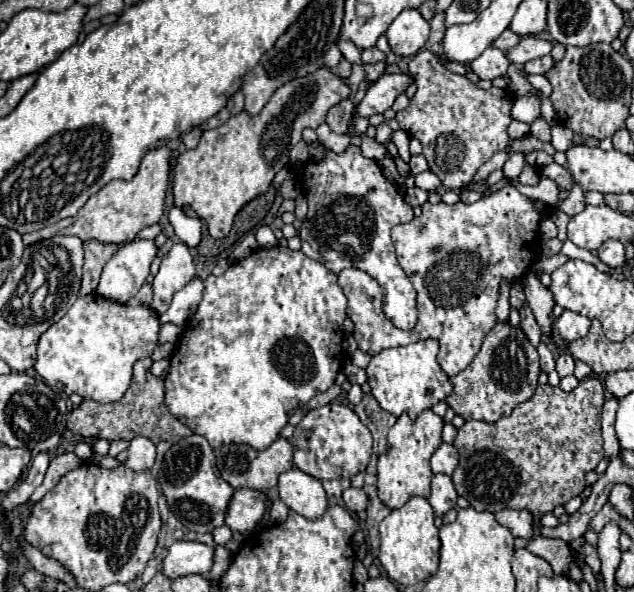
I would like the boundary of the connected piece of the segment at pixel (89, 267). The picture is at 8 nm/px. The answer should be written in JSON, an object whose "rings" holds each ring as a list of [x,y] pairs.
{"rings":[[[88,240],[88,242],[84,242],[84,276],[82,276],[82,288],[80,288],[80,294],[82,294],[82,296],[86,296],[86,294],[92,294],[92,292],[94,292],[94,290],[96,290],[96,286],[98,286],[98,280],[100,280],[100,272],[102,272],[102,268],[104,268],[104,264],[106,264],[106,262],[108,262],[108,260],[110,260],[110,258],[112,258],[112,254],[114,254],[114,252],[116,252],[116,250],[118,250],[118,248],[120,248],[120,246],[122,246],[126,243],[128,243],[128,242],[120,244],[118,246],[118,244],[102,244],[102,242],[98,242],[98,240]]]}

